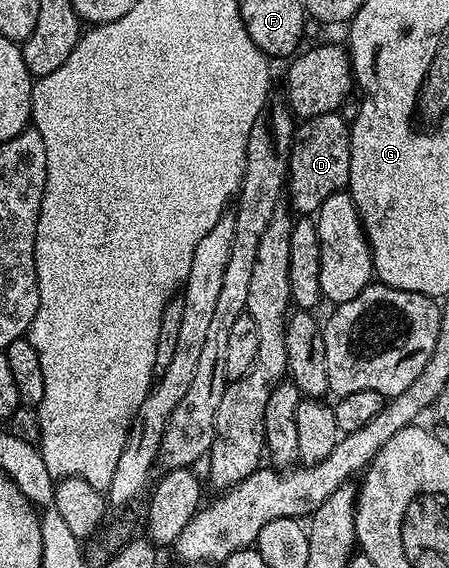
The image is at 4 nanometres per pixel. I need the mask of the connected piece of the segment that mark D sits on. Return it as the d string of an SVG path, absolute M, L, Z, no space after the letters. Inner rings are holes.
M329 112L328 114L320 114L319 116L313 116L311 120L302 120L294 129L294 141L290 147L290 171L288 173L288 200L290 196L289 207L298 214L314 214L317 213L318 207L324 202L324 198L328 198L334 192L341 192L350 183L350 124L342 117L342 114L338 112Z

